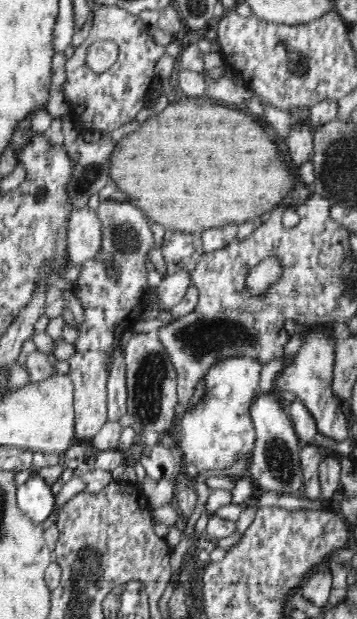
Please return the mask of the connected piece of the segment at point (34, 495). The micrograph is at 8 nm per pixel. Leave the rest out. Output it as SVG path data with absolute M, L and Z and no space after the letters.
M34 475L17 487L17 505L31 522L42 525L54 512L55 496L46 481Z

